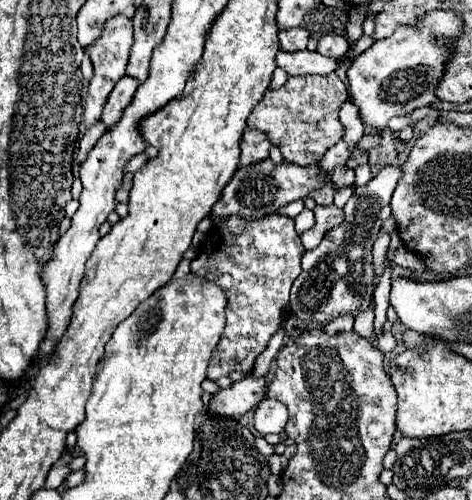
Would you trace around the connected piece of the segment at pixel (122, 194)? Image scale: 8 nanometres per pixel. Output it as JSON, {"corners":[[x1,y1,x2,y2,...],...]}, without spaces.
{"corners":[[126,174,122,180,122,186,116,194,116,212,124,218,128,214,128,196,130,196,130,188,132,188,132,176]]}

